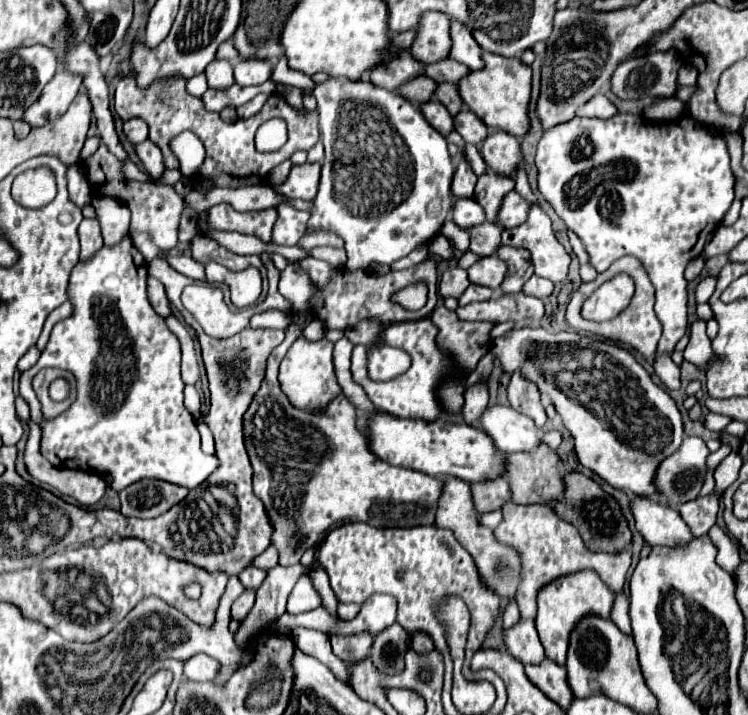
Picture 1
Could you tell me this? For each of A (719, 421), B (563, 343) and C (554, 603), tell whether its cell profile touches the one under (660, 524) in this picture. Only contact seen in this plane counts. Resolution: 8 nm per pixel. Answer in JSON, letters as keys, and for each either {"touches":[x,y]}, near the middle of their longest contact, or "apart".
{"A":"apart","B":{"touches":[642,495]},"C":"apart"}

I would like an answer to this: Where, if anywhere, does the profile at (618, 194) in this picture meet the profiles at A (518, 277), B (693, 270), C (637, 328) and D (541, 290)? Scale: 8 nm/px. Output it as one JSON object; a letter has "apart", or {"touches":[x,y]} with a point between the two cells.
{"A":"apart","B":{"touches":[686,266]},"C":{"touches":[653,293]},"D":"apart"}

